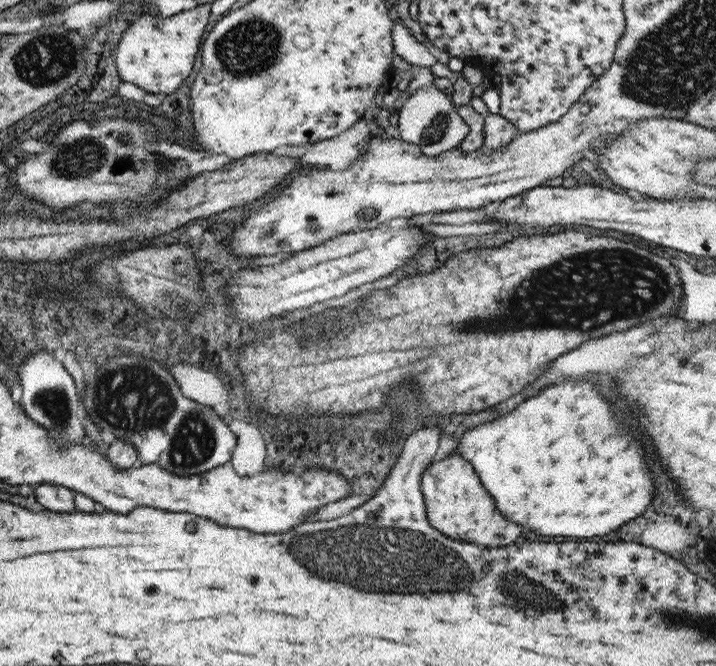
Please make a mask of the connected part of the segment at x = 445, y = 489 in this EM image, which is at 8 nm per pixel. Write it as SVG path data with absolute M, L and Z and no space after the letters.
M457 454L429 463L421 474L420 491L428 523L449 538L481 547L504 547L514 544L521 534L521 526L505 520L501 512L497 512L469 461Z

